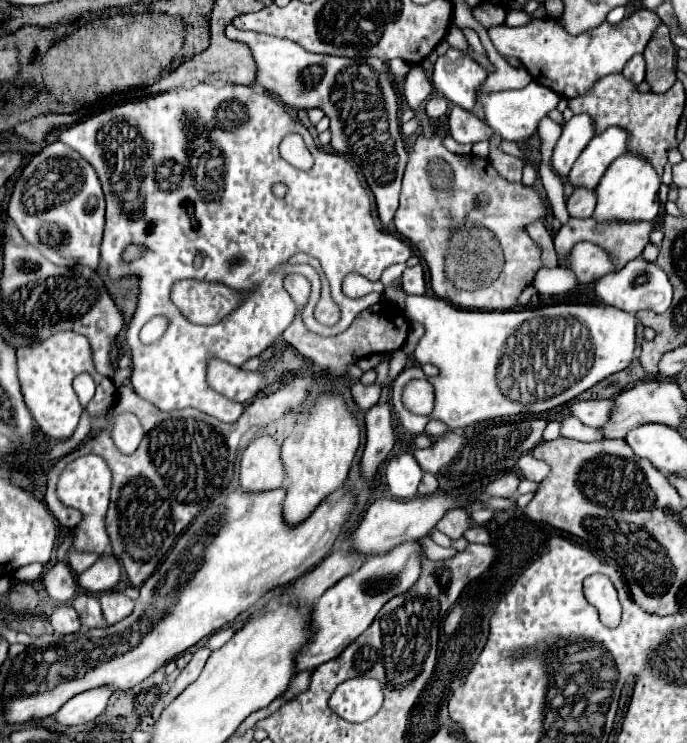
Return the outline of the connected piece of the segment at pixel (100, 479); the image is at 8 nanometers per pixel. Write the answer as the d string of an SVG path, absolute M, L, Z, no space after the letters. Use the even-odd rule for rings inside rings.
M93 454L77 458L61 473L56 485L58 499L66 507L74 507L74 509L82 511L82 515L84 515L82 523L76 527L76 543L72 545L72 549L84 551L84 553L112 555L110 539L108 539L108 533L104 527L104 515L106 515L106 509L110 503L111 480L112 474L105 461Z

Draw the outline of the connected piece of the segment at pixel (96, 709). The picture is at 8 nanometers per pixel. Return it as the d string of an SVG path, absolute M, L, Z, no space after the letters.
M98 687L96 691L86 691L84 695L76 695L60 707L60 711L54 715L54 721L64 727L90 723L104 713L112 693L114 693L112 687Z

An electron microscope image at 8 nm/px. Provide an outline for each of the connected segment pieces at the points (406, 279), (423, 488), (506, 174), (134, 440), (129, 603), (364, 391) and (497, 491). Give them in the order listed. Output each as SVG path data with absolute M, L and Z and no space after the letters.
M422 265L406 267L406 271L402 273L402 289L408 295L424 295L426 293L426 281L424 281Z
M424 473L420 485L418 485L418 495L432 495L438 491L438 483L436 483L436 477L434 475L428 475Z
M492 137L490 139L490 163L496 171L500 171L500 175L508 181L520 181L522 179L522 167L524 167L524 161L518 159L518 157L512 157L512 155L506 155L498 149L500 145L500 137Z
M124 413L114 419L112 439L114 439L114 443L120 451L132 453L140 445L142 435L144 435L142 425L140 425L139 419L134 414Z
M122 591L102 593L100 603L102 603L102 615L104 615L108 625L124 619L126 615L130 615L132 607L134 607L134 601L130 597L126 597Z
M356 383L352 387L352 399L354 399L354 403L358 405L360 411L368 411L380 399L380 385L376 385L376 383L372 383L372 385Z
M502 475L500 479L492 481L488 487L484 487L484 497L516 497L516 489L518 489L520 479L516 475Z

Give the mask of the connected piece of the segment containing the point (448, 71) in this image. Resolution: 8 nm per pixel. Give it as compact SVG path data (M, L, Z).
M450 49L440 61L434 65L432 75L436 91L450 99L454 105L472 111L476 105L476 87L486 81L486 69L468 53L456 49Z

